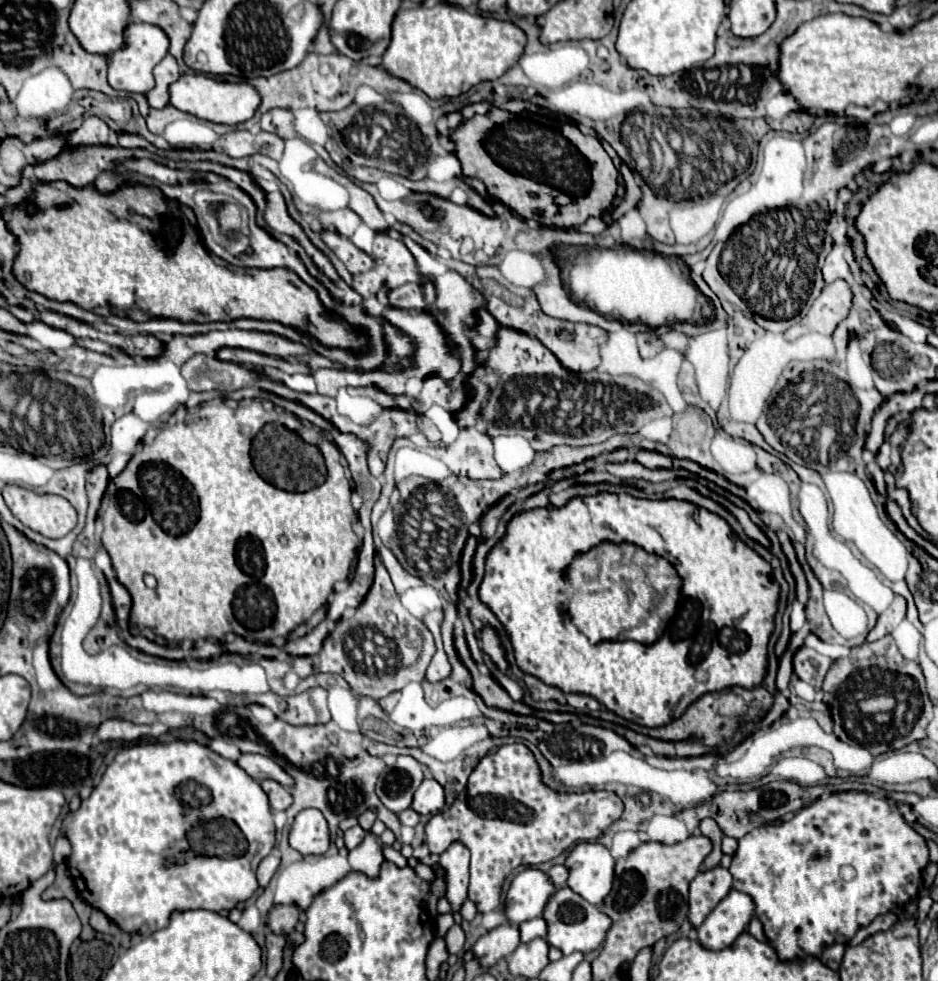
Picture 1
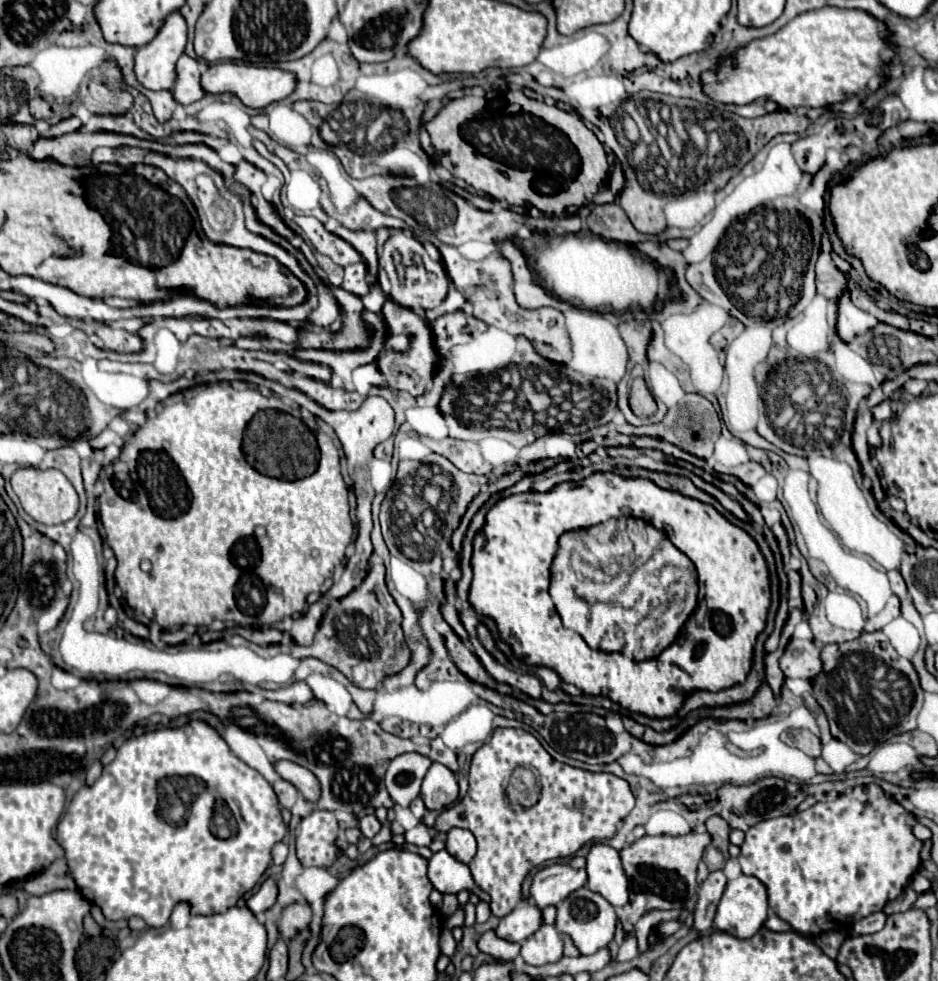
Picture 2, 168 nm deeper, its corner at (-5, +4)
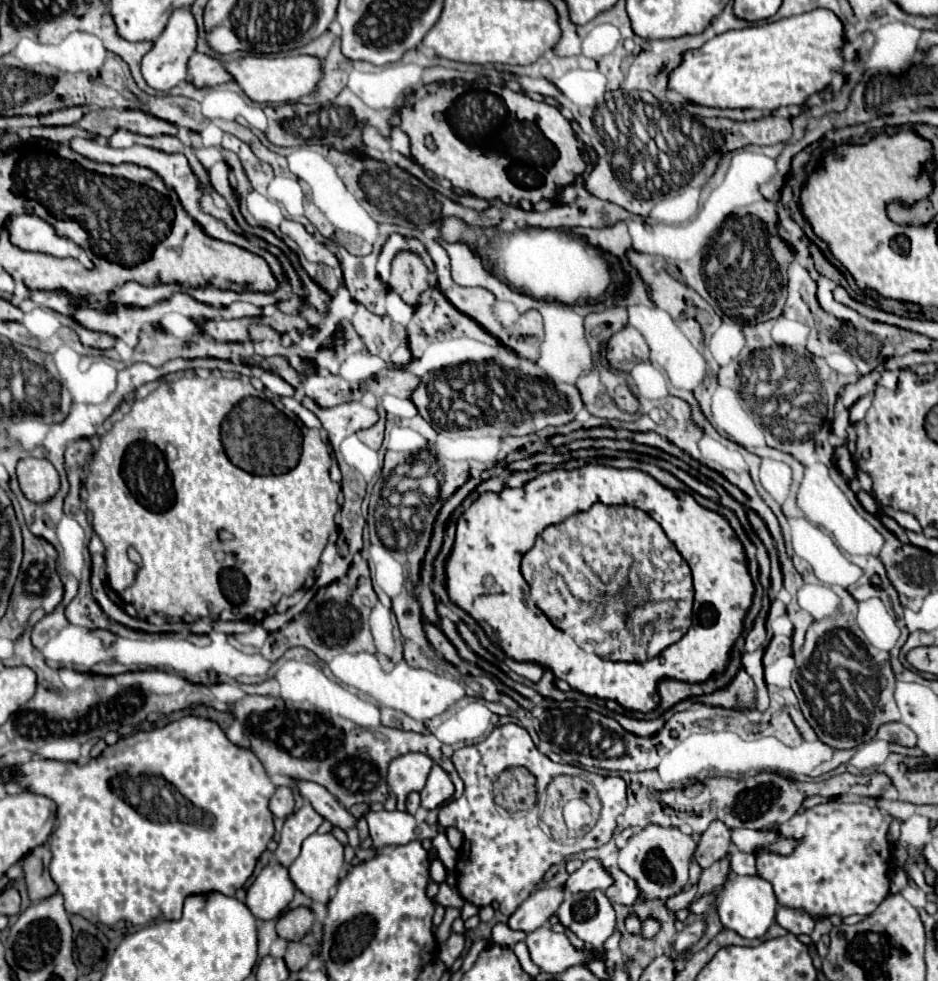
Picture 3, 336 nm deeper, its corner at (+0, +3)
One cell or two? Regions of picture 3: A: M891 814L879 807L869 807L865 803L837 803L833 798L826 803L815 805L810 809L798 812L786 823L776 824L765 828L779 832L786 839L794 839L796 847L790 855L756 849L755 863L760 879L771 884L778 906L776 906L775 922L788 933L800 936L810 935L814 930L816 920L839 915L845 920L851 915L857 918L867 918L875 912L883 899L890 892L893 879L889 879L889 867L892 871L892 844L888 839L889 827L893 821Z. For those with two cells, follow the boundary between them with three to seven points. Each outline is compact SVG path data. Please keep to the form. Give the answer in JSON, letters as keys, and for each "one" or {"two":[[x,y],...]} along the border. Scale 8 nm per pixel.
{"A":{"two":[[778,906],[797,909],[809,914],[815,920]]}}

